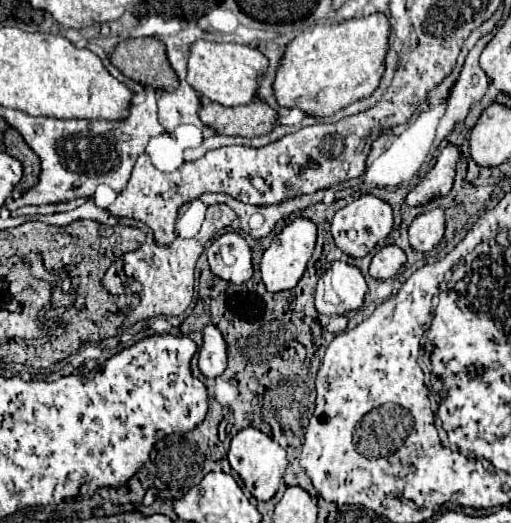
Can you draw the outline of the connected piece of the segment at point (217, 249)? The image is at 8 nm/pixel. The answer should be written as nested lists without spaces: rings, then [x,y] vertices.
[[[238,232],[222,234],[210,244],[206,254],[210,268],[218,278],[230,284],[244,284],[252,278],[254,270],[250,260],[250,248]]]

